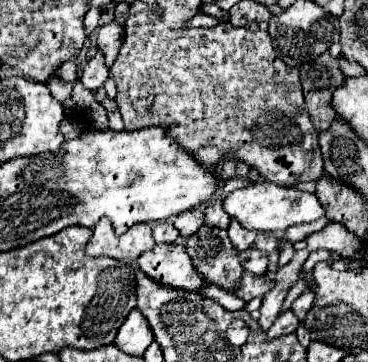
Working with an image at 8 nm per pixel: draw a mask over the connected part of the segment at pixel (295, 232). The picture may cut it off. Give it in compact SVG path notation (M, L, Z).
M321 218L321 220L317 220L317 222L309 222L309 224L301 224L301 226L293 226L293 228L289 228L287 232L285 232L285 240L289 240L289 242L297 242L297 240L305 240L311 232L317 232L317 230L321 230L321 228L325 228L329 224L329 220L327 218Z

